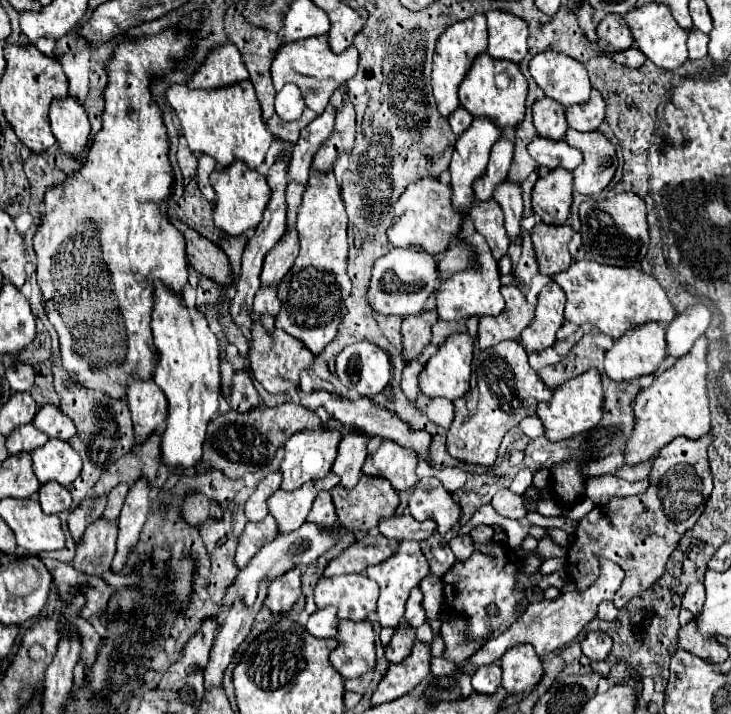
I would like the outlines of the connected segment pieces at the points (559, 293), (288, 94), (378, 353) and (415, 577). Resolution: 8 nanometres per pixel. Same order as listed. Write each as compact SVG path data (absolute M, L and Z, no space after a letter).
M554 281L542 287L534 319L522 331L522 345L526 351L540 351L556 343L556 331L564 323L564 303L566 295Z
M288 83L280 93L276 93L276 115L282 121L294 121L304 113L304 99L296 85Z
M370 341L354 343L336 357L336 375L346 389L374 397L390 381L390 361L378 345Z
M416 541L400 543L396 557L392 555L390 559L382 561L380 565L372 565L372 567L366 569L366 575L380 585L380 599L378 599L376 617L378 617L378 623L382 627L398 627L400 619L404 617L404 605L406 605L406 599L408 599L410 591L414 587L418 587L420 581L428 573L430 573L430 565L428 565L426 557L420 551L420 543L416 543Z

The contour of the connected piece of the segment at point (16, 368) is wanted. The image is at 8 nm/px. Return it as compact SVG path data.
M16 363L6 369L6 379L14 393L30 391L30 387L34 385L34 369L26 363Z

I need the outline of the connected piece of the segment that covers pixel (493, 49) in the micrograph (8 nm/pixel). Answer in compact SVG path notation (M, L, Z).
M490 11L488 19L488 55L494 59L508 59L520 63L526 53L528 25L520 17L506 11Z

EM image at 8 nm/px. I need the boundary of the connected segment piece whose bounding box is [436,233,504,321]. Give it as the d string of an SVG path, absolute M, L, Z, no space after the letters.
M472 233L466 237L468 243L476 249L478 253L478 263L480 269L468 269L464 273L450 275L436 293L436 305L438 305L438 315L444 321L460 321L468 317L494 317L504 311L504 299L500 295L500 273L498 273L498 263L494 261L488 243L480 233Z

